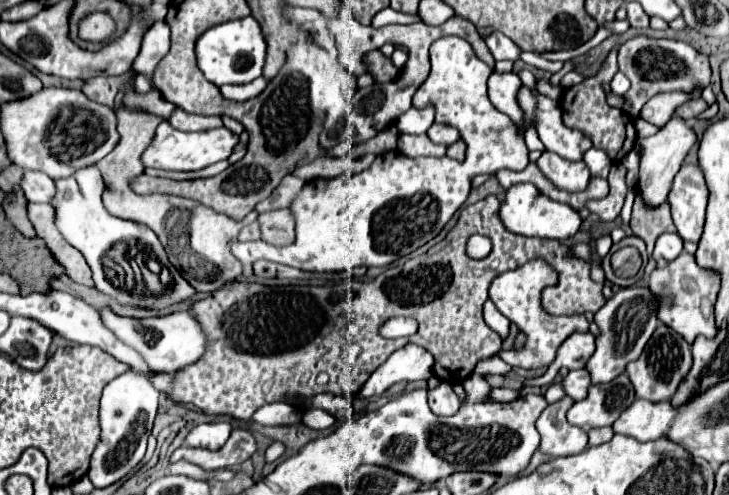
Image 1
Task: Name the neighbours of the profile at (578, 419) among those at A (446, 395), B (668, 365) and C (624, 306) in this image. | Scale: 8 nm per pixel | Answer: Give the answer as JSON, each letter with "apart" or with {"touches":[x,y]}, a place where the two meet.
{"A":"apart","B":{"touches":[631,384]},"C":{"touches":[609,381]}}

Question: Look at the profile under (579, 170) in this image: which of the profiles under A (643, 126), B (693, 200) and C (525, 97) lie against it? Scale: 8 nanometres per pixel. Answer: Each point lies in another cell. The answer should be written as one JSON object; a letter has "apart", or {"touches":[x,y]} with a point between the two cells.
{"A":"apart","B":"apart","C":{"touches":[563,157]}}

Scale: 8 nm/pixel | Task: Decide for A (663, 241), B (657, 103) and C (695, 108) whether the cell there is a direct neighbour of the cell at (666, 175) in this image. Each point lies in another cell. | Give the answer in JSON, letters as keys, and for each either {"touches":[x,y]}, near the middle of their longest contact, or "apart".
{"A":"apart","B":{"touches":[666,123]},"C":{"touches":[682,118]}}

